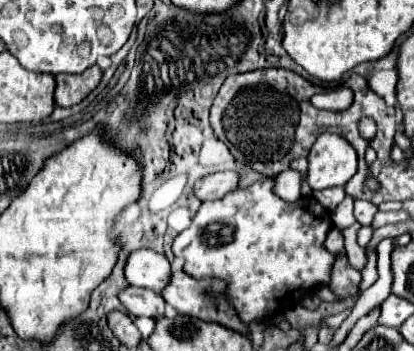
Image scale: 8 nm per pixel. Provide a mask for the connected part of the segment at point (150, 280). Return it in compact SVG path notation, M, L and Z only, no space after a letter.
M139 249L129 255L125 265L125 277L129 285L161 293L165 285L169 285L171 263L163 253L151 249Z

